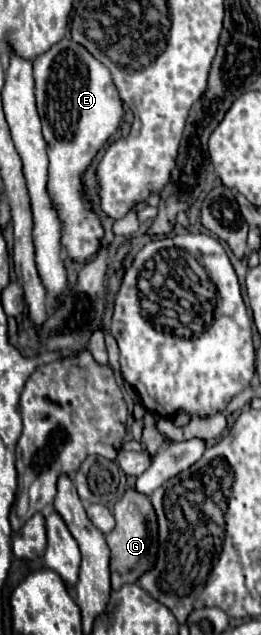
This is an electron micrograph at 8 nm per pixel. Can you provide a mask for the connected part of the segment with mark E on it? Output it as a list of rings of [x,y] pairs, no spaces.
[[[64,38],[46,54],[34,60],[36,104],[42,118],[42,132],[50,158],[50,196],[60,212],[64,230],[62,246],[76,262],[86,262],[100,248],[104,228],[90,204],[82,200],[80,174],[92,162],[100,146],[118,130],[122,122],[122,100],[112,82],[110,70],[98,62],[82,44]]]

